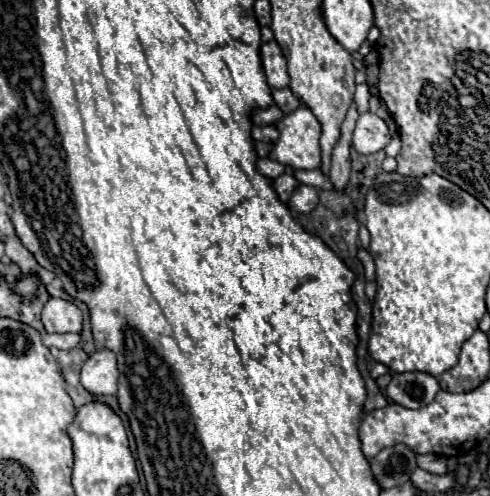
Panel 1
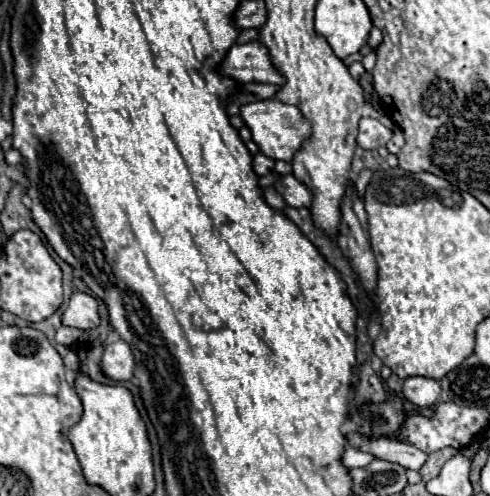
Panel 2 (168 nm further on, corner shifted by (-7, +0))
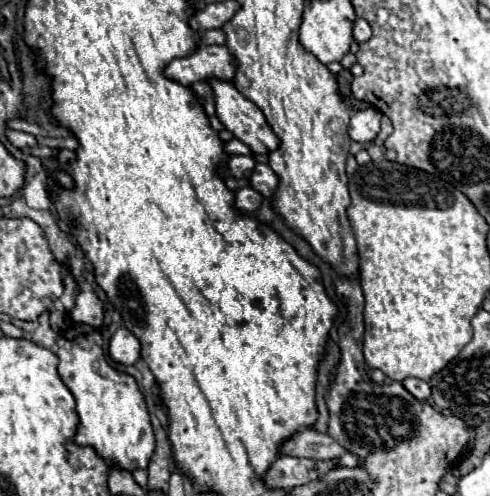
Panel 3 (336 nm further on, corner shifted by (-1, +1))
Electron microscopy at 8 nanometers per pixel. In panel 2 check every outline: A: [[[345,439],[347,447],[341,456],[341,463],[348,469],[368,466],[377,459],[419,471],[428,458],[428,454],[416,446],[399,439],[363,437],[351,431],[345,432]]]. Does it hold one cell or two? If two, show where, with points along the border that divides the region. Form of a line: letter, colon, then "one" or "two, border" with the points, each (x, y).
A: two, border (347, 446), (354, 446), (362, 451), (366, 451), (374, 458)

